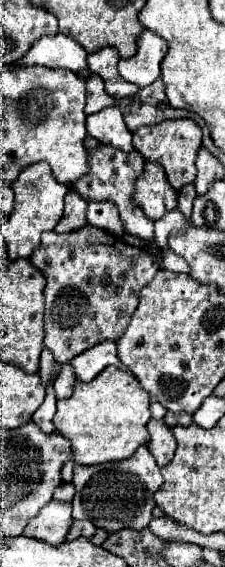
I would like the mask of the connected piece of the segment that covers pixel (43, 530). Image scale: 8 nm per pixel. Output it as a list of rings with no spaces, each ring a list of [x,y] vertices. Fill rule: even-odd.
[[[52,500],[50,504],[46,504],[46,508],[42,508],[42,514],[38,514],[38,518],[30,520],[30,524],[26,526],[26,536],[48,542],[52,546],[58,546],[66,540],[66,534],[72,528],[72,502],[58,502]]]

